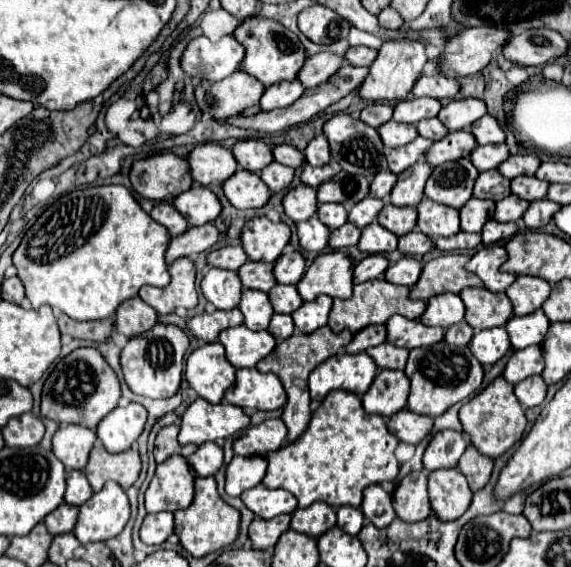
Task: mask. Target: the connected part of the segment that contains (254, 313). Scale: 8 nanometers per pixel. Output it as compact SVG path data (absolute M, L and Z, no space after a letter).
M243 289L239 309L241 309L243 317L245 317L245 321L243 321L245 327L249 327L253 331L267 329L269 319L275 313L273 307L271 307L271 303L269 303L267 293L255 291L255 289Z

